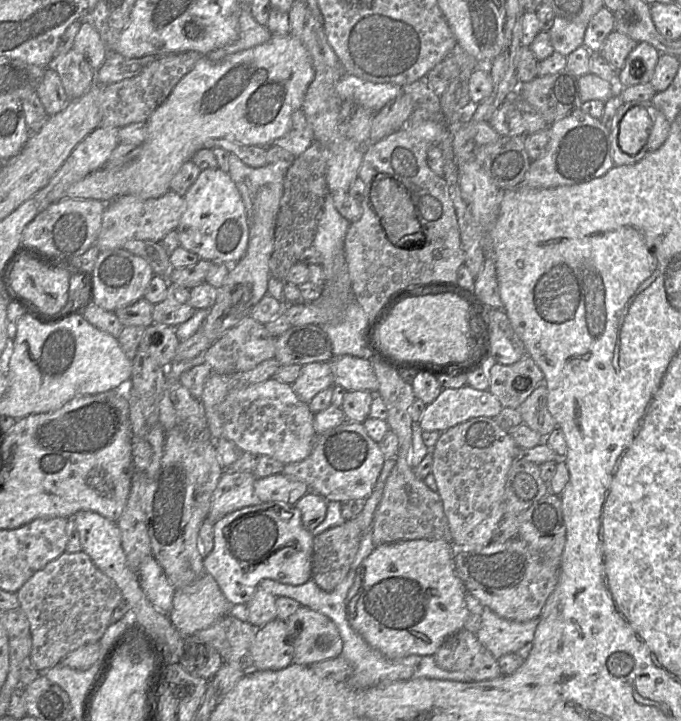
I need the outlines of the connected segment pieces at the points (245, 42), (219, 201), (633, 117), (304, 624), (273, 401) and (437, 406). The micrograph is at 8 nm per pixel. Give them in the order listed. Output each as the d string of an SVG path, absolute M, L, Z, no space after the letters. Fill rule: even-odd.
M244 7L239 17L239 37L226 46L215 49L205 55L209 60L218 61L227 55L250 49L266 43L272 37L267 26L259 24L252 16L250 8Z
M219 168L201 171L183 198L185 209L176 228L180 246L213 263L238 262L247 251L249 228L244 202L229 174Z
M634 107L621 122L621 145L628 153L636 153L647 142L652 120L642 107Z
M300 606L285 622L294 649L293 663L312 665L341 655L339 630L326 615Z
M270 378L264 382L232 388L219 406L222 420L222 435L234 442L244 452L267 455L288 464L302 461L312 451L316 432L314 415L308 404L303 402L293 391L291 385Z
M468 384L461 388L442 389L418 422L423 431L441 431L475 417L496 417L502 410L497 397L489 390L477 390Z

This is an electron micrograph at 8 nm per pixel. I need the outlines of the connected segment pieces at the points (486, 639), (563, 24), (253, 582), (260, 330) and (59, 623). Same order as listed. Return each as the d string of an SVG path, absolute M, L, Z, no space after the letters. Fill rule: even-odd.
M487 607L483 608L482 621L477 631L479 642L495 659L517 652L525 644L533 642L539 618L516 622L500 617Z
M555 16L548 33L555 52L567 57L575 49L583 45L587 24L576 23Z
M278 501L261 502L233 511L218 519L214 525L214 546L204 557L205 572L217 582L231 605L247 604L263 579L272 579L284 584L301 585L312 578L312 531L307 530L301 520L301 512L294 505Z
M247 316L211 344L204 352L204 362L211 367L212 372L220 374L249 371L275 357L276 338L267 331L264 324Z
M84 552L62 553L50 561L42 569L34 573L16 592L20 608L25 613L32 637L30 659L39 672L61 663L70 652L89 643L99 642L107 627L115 608L123 599L116 583L102 573Z

